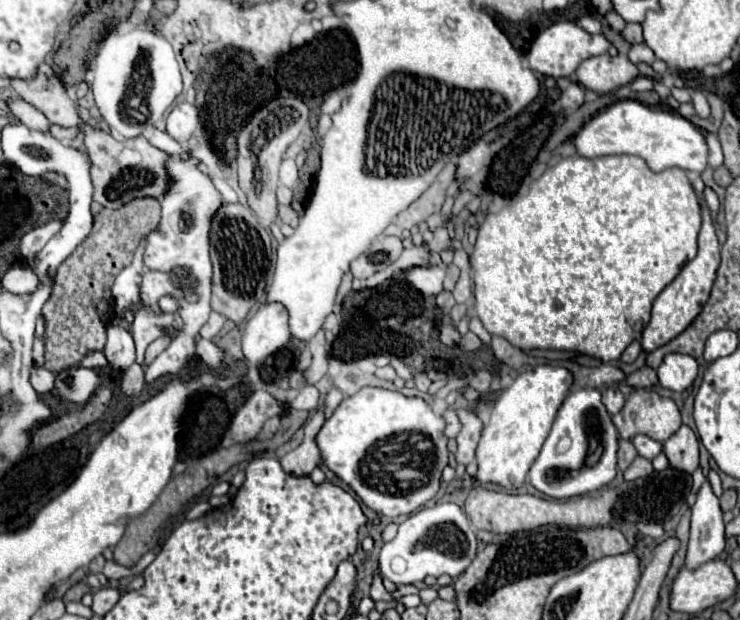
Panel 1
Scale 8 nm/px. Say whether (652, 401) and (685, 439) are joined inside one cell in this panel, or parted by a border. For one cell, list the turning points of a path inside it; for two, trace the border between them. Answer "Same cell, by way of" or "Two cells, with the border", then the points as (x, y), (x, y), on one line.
Two cells, with the border (663, 443), (683, 424)

